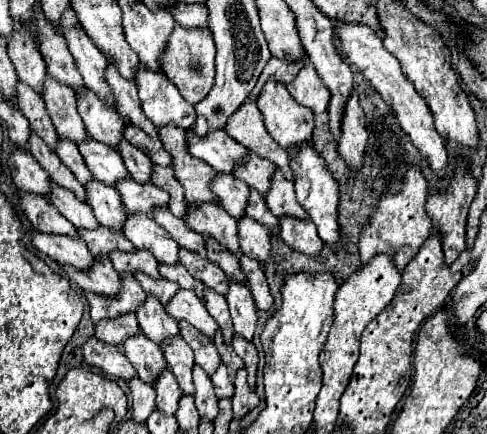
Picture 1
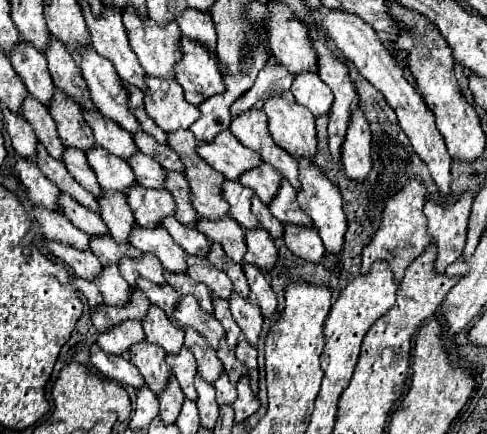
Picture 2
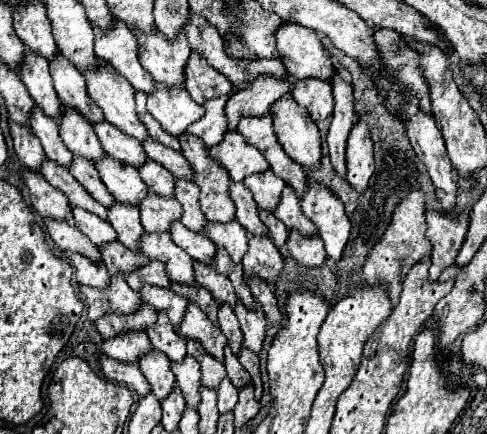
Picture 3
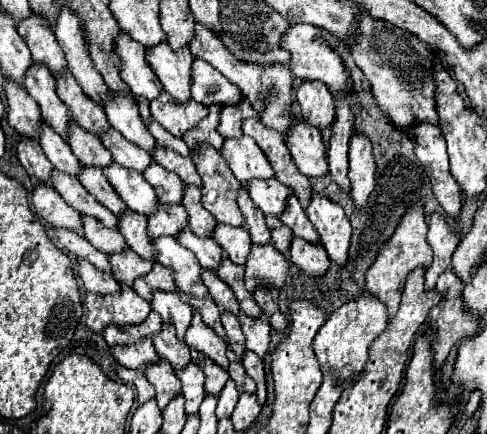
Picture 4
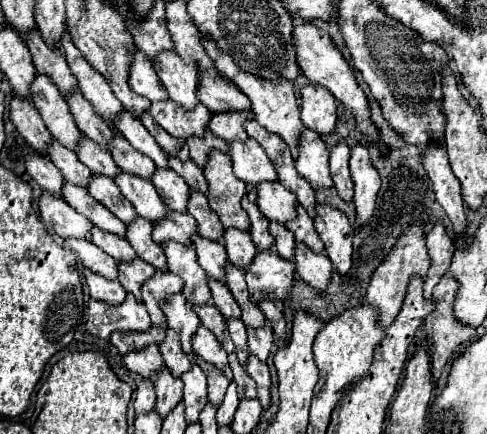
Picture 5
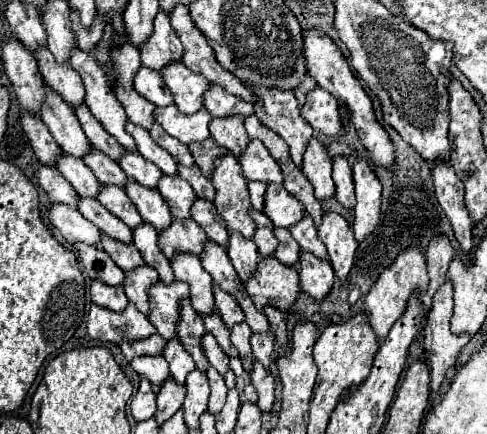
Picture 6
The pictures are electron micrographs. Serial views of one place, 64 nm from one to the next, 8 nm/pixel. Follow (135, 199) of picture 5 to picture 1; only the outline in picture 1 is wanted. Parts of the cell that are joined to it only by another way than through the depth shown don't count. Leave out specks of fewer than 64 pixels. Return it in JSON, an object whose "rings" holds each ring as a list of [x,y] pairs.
{"rings":[[[92,138],[88,140],[88,144],[80,144],[78,148],[86,160],[86,166],[98,182],[116,186],[118,182],[130,178],[122,156],[118,152],[112,152],[112,148],[104,148],[104,144],[96,144],[96,140]]]}

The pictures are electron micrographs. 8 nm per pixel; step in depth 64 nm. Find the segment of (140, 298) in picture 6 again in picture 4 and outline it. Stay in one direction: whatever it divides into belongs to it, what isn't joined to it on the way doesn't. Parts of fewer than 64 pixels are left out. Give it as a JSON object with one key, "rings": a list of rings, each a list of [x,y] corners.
{"rings":[[[130,248],[124,250],[124,254],[118,256],[110,256],[110,264],[114,270],[114,278],[124,284],[124,286],[134,286],[134,280],[140,276],[146,276],[152,270],[152,262],[142,260],[140,256],[136,256],[136,252],[132,252]]]}

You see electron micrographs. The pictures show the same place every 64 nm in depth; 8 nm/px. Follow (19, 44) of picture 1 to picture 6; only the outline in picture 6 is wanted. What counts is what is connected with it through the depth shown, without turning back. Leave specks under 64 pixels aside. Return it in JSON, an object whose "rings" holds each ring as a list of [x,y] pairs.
{"rings":[[[48,92],[40,118],[66,154],[74,158],[84,158],[88,152],[92,152],[92,146],[86,134],[82,132],[80,122],[74,116],[72,108],[68,108],[68,104],[64,104],[58,96],[54,96],[54,92]]]}

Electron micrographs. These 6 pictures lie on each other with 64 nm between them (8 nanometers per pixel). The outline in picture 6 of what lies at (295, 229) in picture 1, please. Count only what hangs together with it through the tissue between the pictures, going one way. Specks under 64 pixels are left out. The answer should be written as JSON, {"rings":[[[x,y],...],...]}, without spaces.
{"rings":[[[308,252],[300,254],[300,286],[316,302],[322,302],[334,284],[334,270],[330,262],[324,262]]]}

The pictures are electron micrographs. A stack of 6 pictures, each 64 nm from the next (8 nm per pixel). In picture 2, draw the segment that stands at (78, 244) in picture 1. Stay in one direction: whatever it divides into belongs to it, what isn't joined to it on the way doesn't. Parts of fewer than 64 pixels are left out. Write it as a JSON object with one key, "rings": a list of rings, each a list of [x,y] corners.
{"rings":[[[48,242],[48,250],[54,256],[60,256],[62,262],[68,264],[78,278],[96,280],[102,274],[102,268],[104,266],[100,264],[100,260],[92,252],[76,250],[76,248],[66,246],[66,244],[60,244],[60,242]]]}

